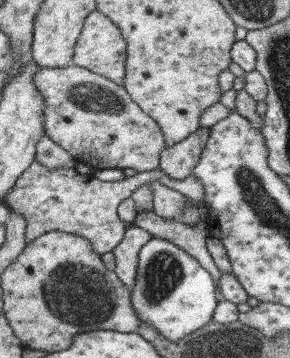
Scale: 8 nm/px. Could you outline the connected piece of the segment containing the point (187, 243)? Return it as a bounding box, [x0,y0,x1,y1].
[133,211,222,301]

